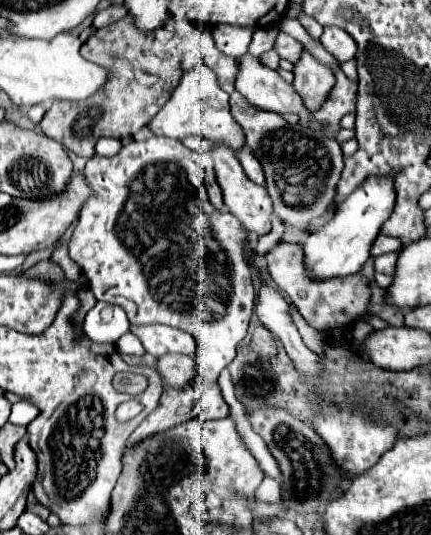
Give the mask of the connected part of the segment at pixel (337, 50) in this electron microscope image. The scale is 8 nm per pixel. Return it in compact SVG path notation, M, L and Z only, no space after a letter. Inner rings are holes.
M325 27L323 29L323 35L321 35L321 43L341 63L355 57L357 45L355 45L353 37L349 33L345 33L343 29L339 29L339 27Z

